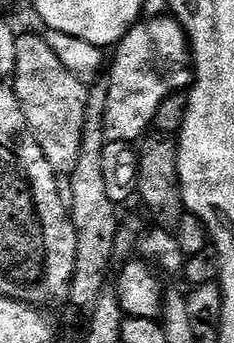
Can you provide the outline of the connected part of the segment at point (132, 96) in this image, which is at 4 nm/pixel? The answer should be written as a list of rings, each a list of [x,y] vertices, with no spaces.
[[[168,16],[141,19],[115,45],[116,57],[110,60],[112,73],[106,76],[110,90],[110,102],[105,114],[108,140],[139,141],[145,135],[143,132],[153,127],[158,106],[162,106],[167,96],[187,89],[193,83],[194,61],[188,34],[179,20]]]

